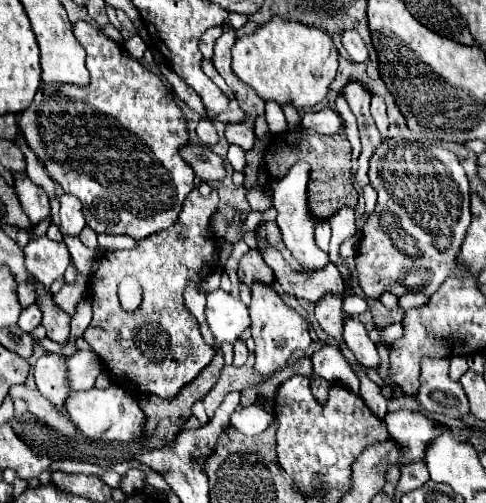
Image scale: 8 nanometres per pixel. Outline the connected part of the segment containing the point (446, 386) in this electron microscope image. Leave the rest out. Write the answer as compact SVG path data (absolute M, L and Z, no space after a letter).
M424 359L418 401L428 415L442 421L458 421L470 413L470 403L462 385L448 377L448 367L442 359Z

